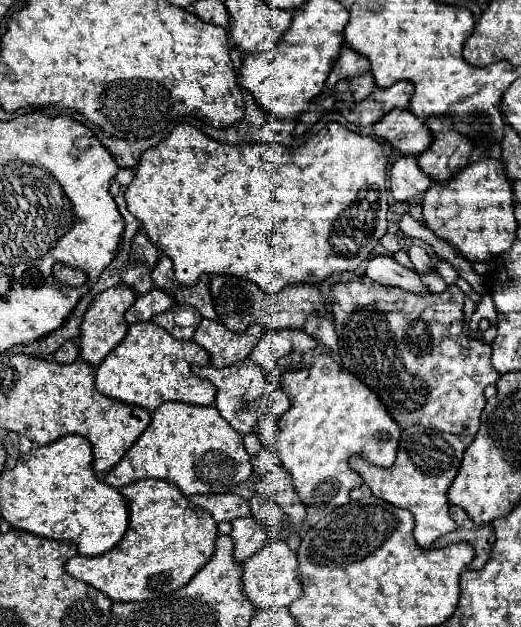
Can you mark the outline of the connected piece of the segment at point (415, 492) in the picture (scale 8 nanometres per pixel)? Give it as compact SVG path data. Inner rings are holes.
M412 425L402 431L400 449L394 465L376 467L370 461L362 459L360 455L354 455L350 465L362 475L364 483L372 489L374 497L414 513L416 517L414 539L422 549L430 549L438 537L456 529L456 523L448 513L446 491L456 477L456 471L462 461L462 453L464 453L464 443L460 441L458 435L432 431L422 425Z

